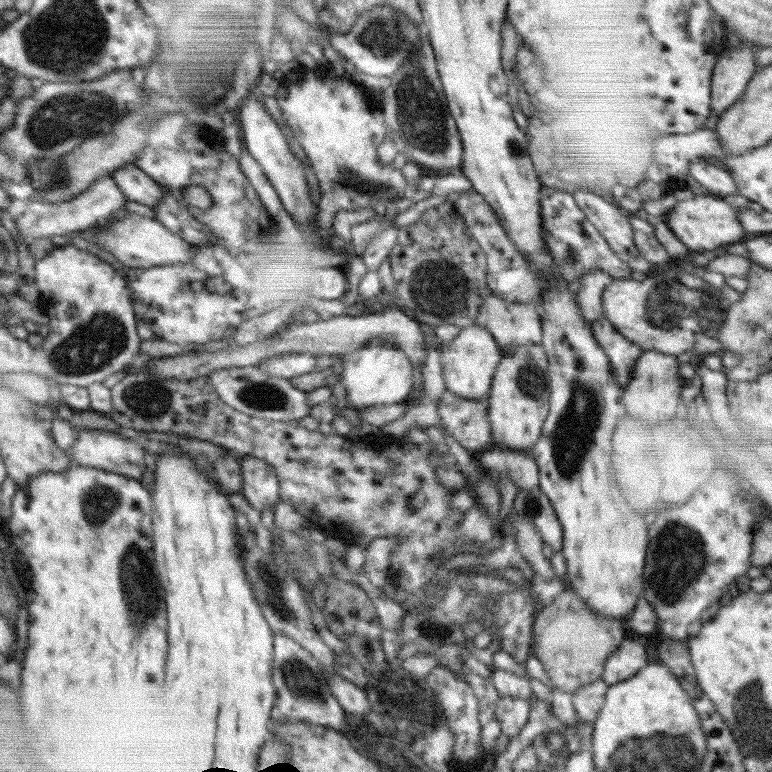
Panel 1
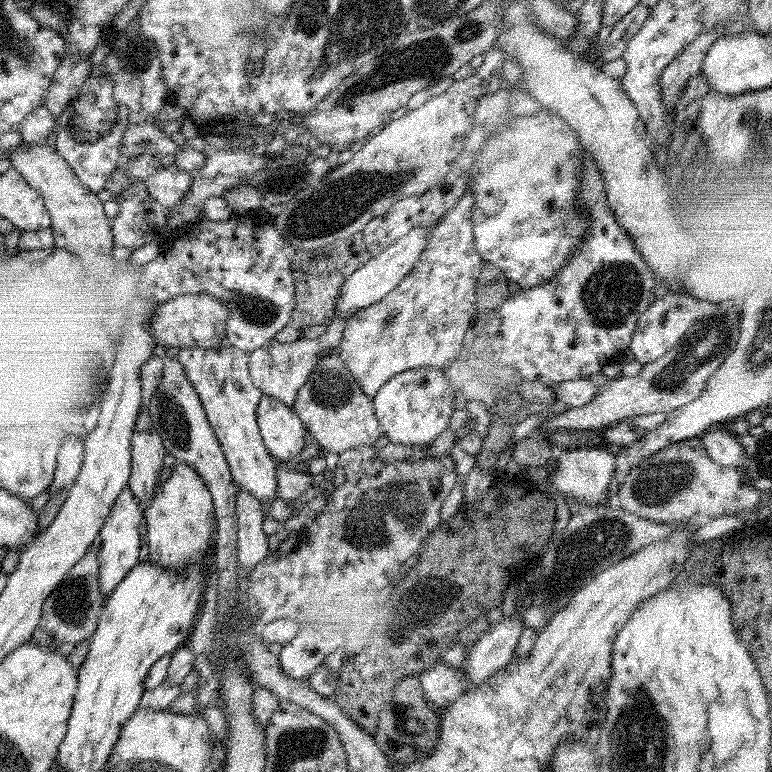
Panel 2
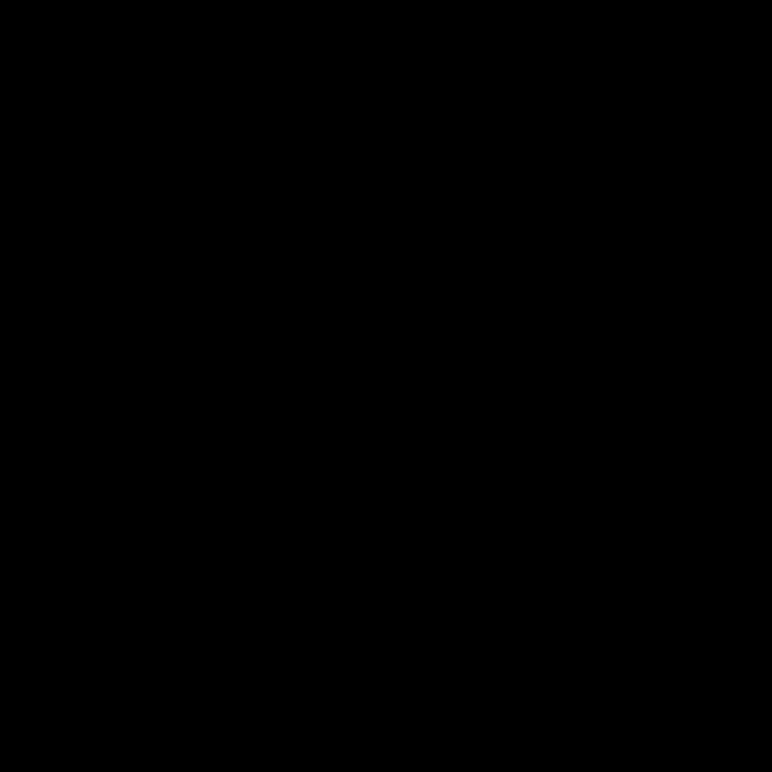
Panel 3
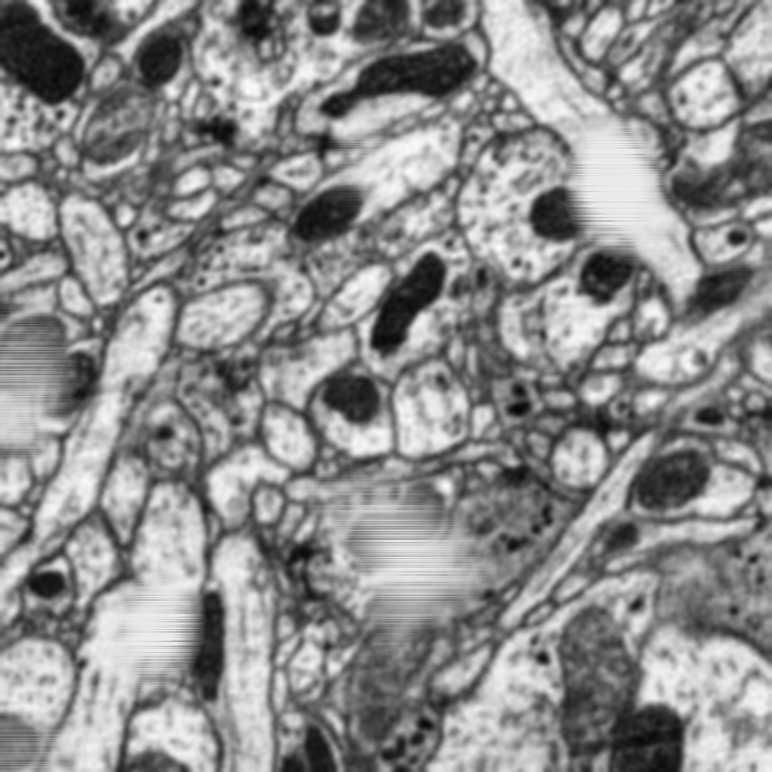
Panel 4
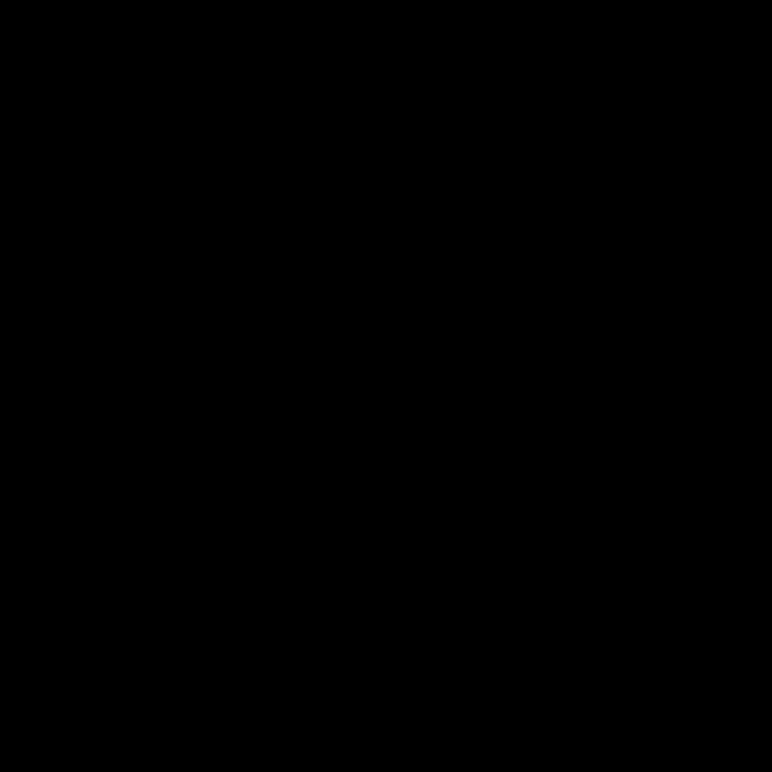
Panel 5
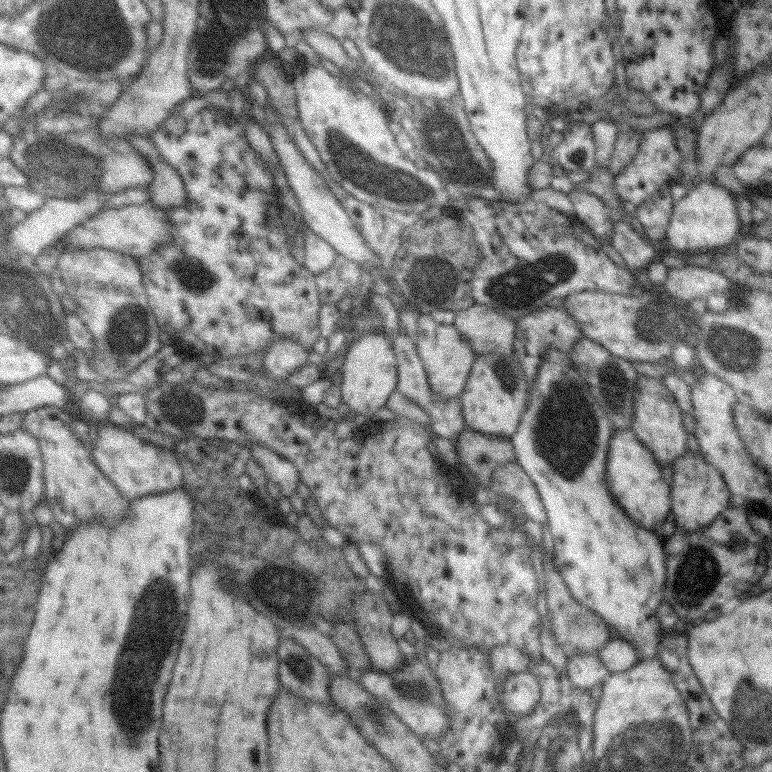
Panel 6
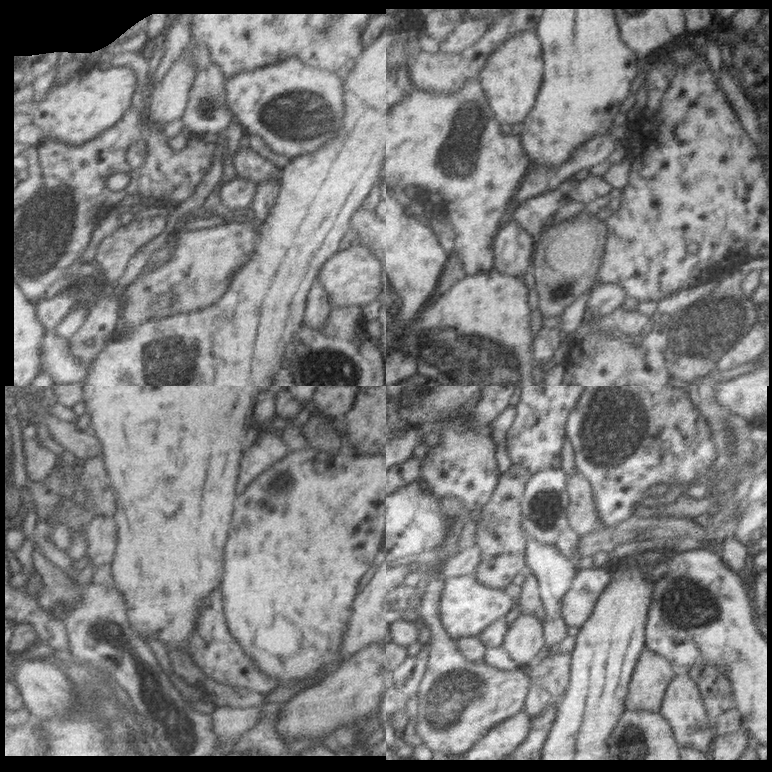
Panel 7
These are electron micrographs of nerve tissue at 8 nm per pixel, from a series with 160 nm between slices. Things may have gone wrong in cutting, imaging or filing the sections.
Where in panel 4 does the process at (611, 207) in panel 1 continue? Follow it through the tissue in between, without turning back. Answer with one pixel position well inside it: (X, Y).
(197, 179)

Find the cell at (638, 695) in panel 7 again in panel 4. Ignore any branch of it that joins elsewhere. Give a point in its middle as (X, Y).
(289, 373)

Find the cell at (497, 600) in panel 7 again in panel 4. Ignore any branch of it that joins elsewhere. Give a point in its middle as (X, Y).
(28, 209)

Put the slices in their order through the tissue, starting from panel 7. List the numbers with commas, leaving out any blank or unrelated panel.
7, 1, 6, 2, 4

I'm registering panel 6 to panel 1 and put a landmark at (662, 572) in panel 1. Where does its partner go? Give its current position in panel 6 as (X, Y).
(673, 572)

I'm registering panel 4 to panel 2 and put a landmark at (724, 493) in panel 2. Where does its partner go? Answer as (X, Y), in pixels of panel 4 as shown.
(723, 489)

